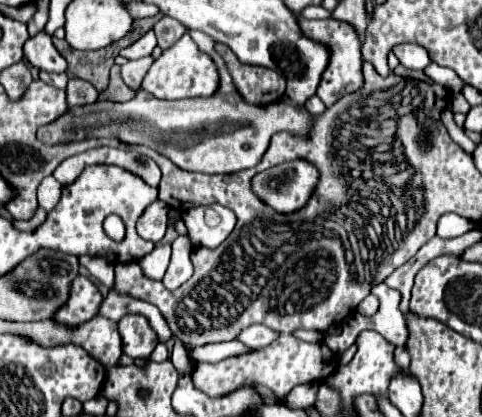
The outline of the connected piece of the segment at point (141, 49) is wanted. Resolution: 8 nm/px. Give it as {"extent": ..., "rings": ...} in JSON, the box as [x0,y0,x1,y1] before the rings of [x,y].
{"extent":[119,30,157,60],"rings":[[[149,30],[143,38],[139,38],[135,44],[123,48],[119,52],[119,56],[127,58],[127,60],[137,60],[137,58],[143,58],[143,56],[151,56],[152,51],[157,46],[157,39],[154,31]]]}

